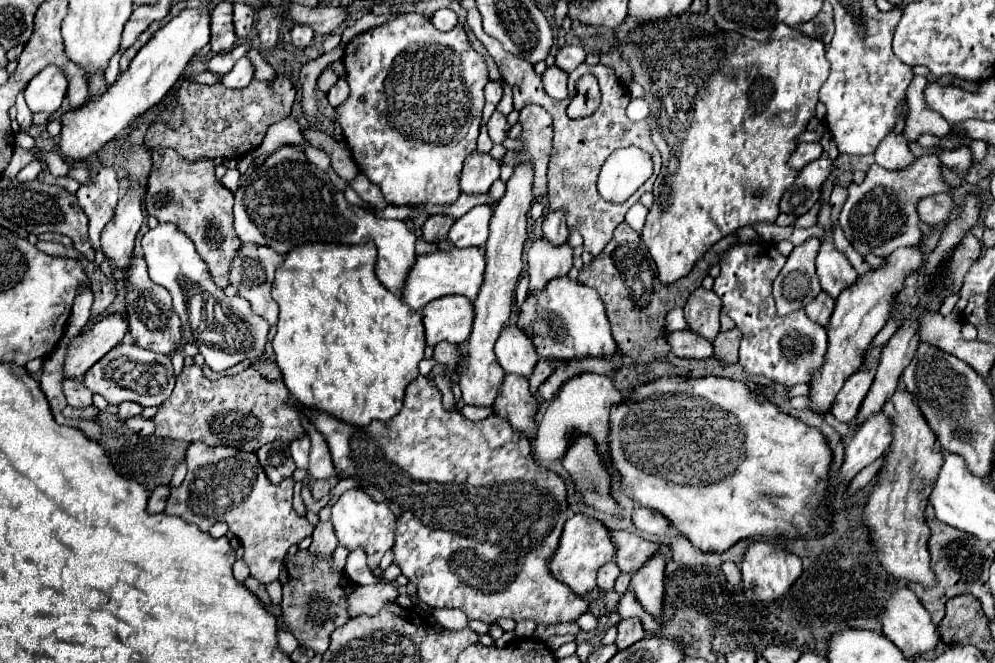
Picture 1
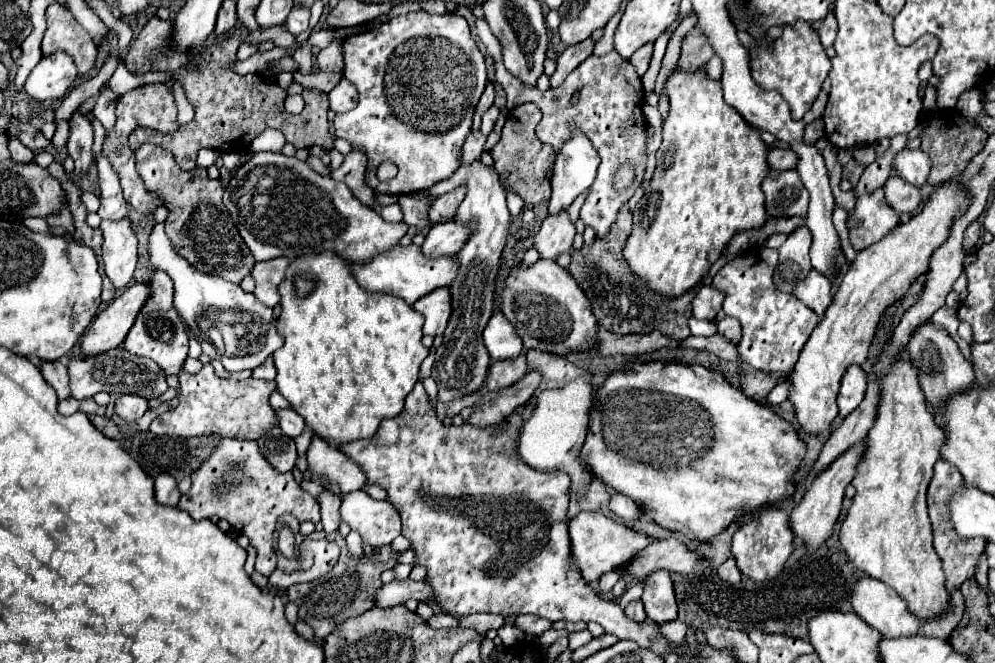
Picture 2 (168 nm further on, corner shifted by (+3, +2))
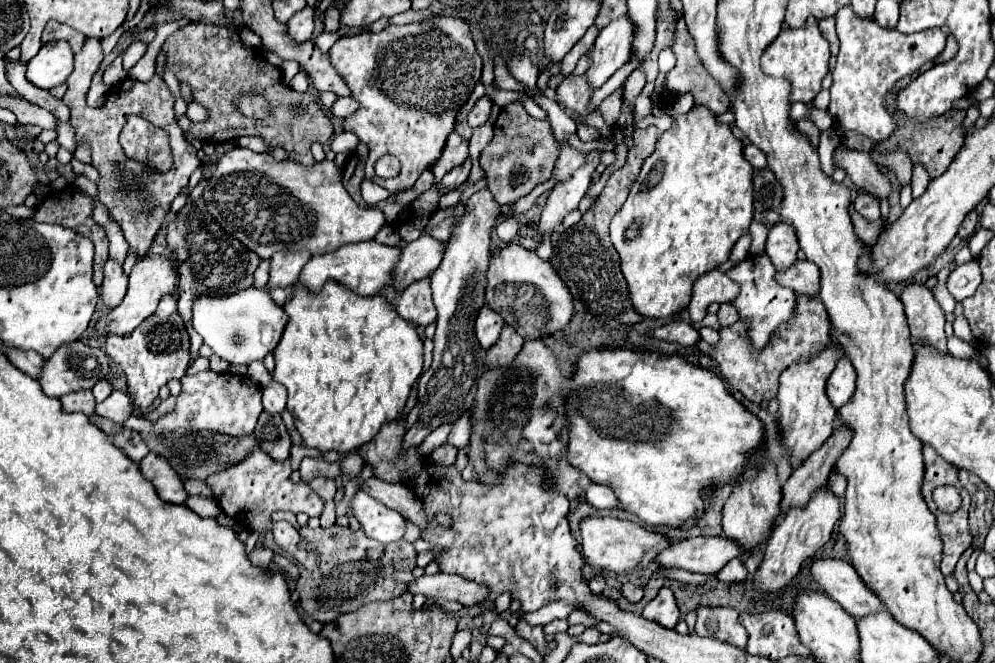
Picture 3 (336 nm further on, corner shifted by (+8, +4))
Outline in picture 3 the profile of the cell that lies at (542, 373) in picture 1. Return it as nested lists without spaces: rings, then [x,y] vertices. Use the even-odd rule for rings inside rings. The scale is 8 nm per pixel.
[[[465,412],[465,414],[453,424],[447,442],[453,444],[455,448],[465,448],[465,446],[469,444],[469,436],[471,436],[471,424],[469,424],[469,412]]]

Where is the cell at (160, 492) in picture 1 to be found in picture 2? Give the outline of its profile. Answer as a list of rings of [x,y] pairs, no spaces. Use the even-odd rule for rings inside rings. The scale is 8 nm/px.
[[[160,474],[154,481],[155,499],[160,504],[168,504],[168,506],[176,506],[180,500],[180,490],[178,490],[178,482],[170,476],[170,474]]]

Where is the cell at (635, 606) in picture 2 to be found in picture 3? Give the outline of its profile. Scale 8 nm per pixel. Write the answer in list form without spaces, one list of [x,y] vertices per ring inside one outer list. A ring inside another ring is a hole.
[[[623,584],[621,588],[621,594],[629,600],[629,602],[639,602],[643,598],[643,588],[641,586],[635,586],[635,584]]]

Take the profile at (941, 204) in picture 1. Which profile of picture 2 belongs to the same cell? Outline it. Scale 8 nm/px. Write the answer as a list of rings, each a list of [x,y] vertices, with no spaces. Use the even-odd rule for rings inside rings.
[[[888,178],[884,184],[884,194],[886,194],[886,202],[896,212],[912,214],[920,208],[920,202],[922,202],[920,188],[916,188],[914,184],[908,184],[902,178]]]

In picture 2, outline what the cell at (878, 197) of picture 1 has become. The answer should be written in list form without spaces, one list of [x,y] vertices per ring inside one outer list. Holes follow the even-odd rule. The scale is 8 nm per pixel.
[[[876,188],[874,192],[858,196],[856,210],[850,216],[848,226],[852,226],[856,220],[862,220],[862,226],[850,228],[850,242],[854,250],[860,252],[898,226],[898,212],[886,204],[882,188]]]

